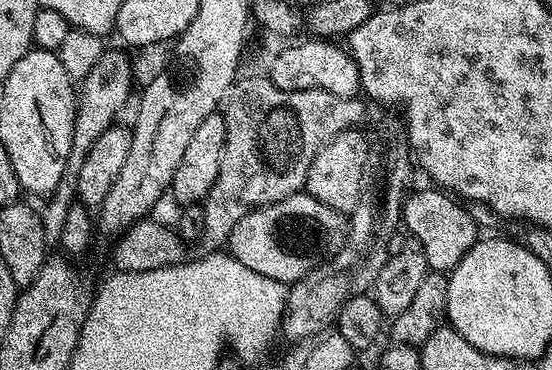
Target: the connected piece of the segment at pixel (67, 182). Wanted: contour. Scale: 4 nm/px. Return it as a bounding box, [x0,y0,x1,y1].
[40,48,134,250]

